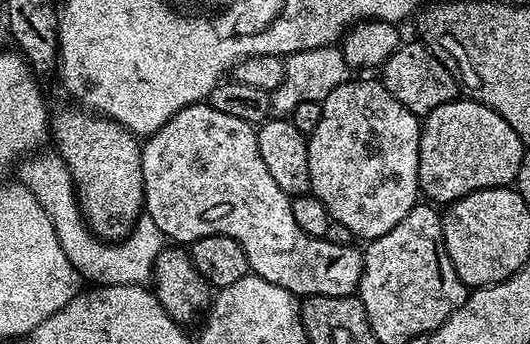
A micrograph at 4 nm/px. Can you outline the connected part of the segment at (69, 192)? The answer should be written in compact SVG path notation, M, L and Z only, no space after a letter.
M55 152L44 153L33 153L19 163L19 181L36 197L38 204L42 204L46 216L50 216L50 220L54 224L54 233L58 236L58 244L62 244L62 252L66 252L66 260L70 260L70 264L80 273L81 279L85 283L98 286L113 286L114 284L144 286L151 283L156 273L158 256L166 248L166 239L164 233L158 228L158 224L154 224L154 220L150 220L146 216L141 216L136 221L135 230L127 238L123 240L101 241L88 229L88 224L84 221L84 215L80 212L80 204L76 201L76 185L72 183L68 165L60 159L59 154Z

